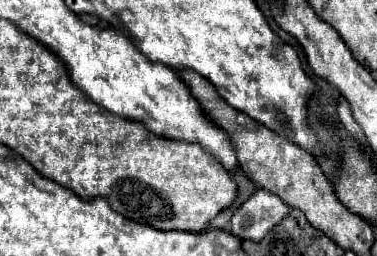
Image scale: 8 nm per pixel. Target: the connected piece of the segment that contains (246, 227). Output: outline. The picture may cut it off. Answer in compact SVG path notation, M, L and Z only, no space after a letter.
M257 190L249 196L231 216L231 232L243 240L261 240L267 230L279 224L287 214L289 206L267 190Z

